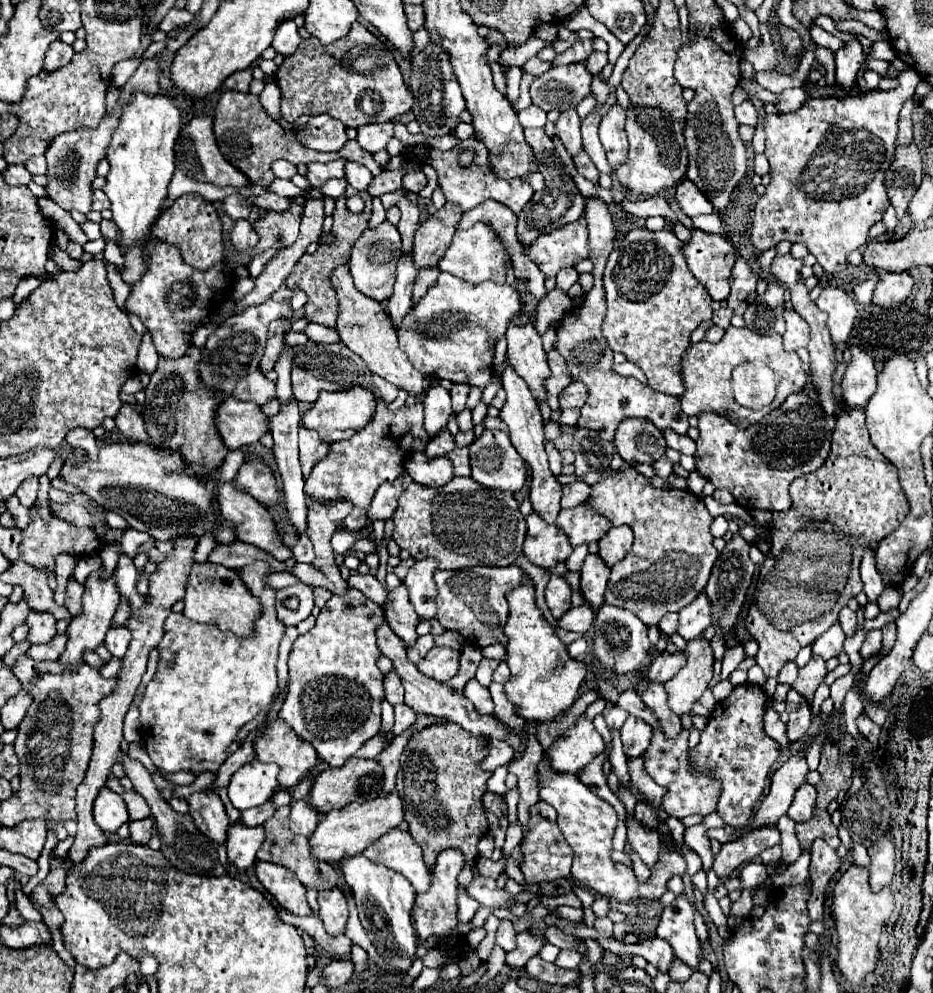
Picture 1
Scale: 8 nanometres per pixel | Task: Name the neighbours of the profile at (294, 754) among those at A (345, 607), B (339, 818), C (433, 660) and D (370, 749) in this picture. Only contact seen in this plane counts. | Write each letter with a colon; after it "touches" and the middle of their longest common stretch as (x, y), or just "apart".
A: touches (300, 736)
B: apart
C: apart
D: apart

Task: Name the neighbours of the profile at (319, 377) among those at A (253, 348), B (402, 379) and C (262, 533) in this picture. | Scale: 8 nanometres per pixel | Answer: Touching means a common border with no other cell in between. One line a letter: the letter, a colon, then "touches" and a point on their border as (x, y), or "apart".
A: apart
B: touches (355, 353)
C: apart

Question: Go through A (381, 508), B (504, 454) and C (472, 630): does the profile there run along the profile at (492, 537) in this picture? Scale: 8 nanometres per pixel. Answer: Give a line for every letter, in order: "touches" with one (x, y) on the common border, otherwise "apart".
A: touches (398, 499)
B: touches (490, 488)
C: touches (476, 566)

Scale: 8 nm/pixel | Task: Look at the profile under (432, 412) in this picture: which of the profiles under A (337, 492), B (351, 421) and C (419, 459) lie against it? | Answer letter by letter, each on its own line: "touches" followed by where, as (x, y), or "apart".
A: touches (423, 419)
B: apart
C: apart

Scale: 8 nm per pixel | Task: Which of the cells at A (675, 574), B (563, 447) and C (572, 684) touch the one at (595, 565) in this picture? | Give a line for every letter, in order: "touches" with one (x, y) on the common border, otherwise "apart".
A: touches (607, 584)
B: apart
C: apart

